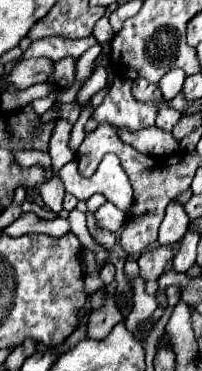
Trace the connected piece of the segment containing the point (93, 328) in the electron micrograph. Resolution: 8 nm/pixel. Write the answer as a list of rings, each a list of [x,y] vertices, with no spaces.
[[[116,281],[106,285],[104,293],[106,293],[104,305],[100,309],[94,309],[88,317],[88,337],[94,339],[106,337],[112,331],[112,327],[124,319],[116,307]]]

